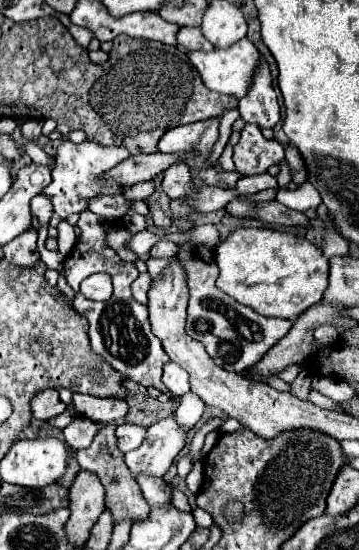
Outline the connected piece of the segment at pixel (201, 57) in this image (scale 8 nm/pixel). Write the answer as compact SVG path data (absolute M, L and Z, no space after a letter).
M244 37L240 39L238 43L234 43L232 47L228 49L212 49L212 51L192 51L188 53L192 65L198 69L204 85L212 91L218 91L218 93L226 93L226 95L234 95L236 99L240 99L250 81L252 81L252 73L258 65L258 49Z

